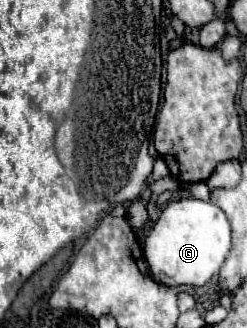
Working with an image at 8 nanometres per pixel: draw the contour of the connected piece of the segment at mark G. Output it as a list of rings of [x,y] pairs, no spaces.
[[[181,198],[167,204],[145,240],[145,260],[151,276],[169,286],[205,286],[219,274],[231,248],[229,220],[219,206],[197,198]]]

